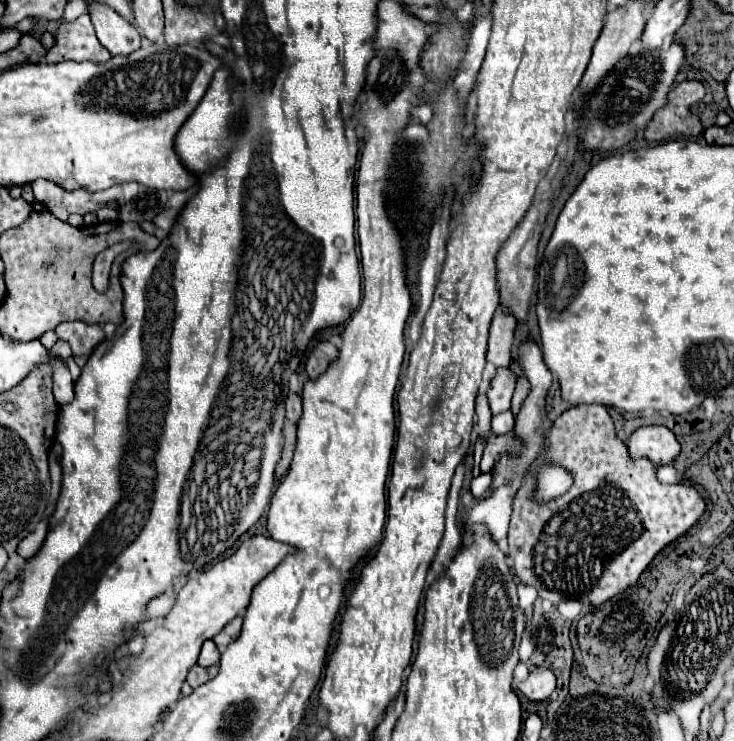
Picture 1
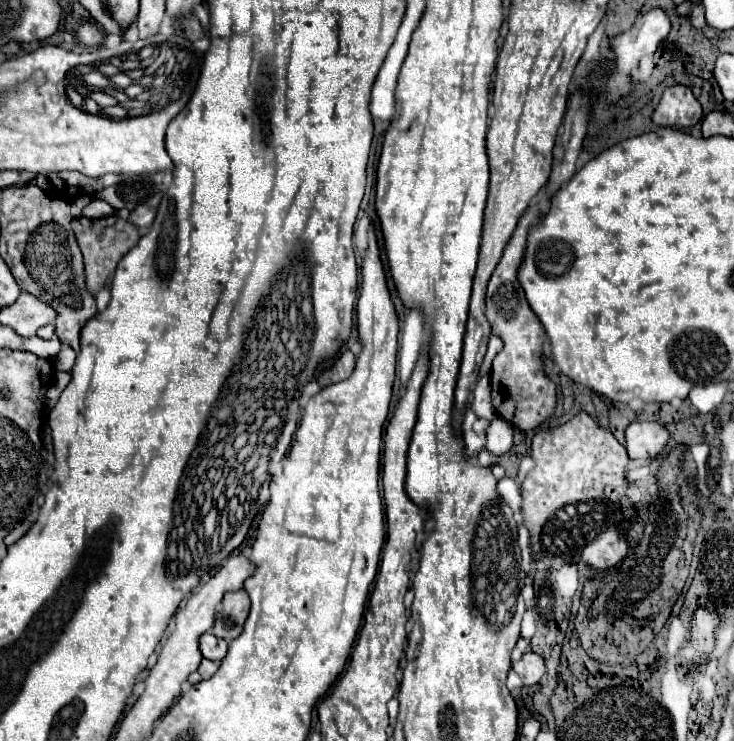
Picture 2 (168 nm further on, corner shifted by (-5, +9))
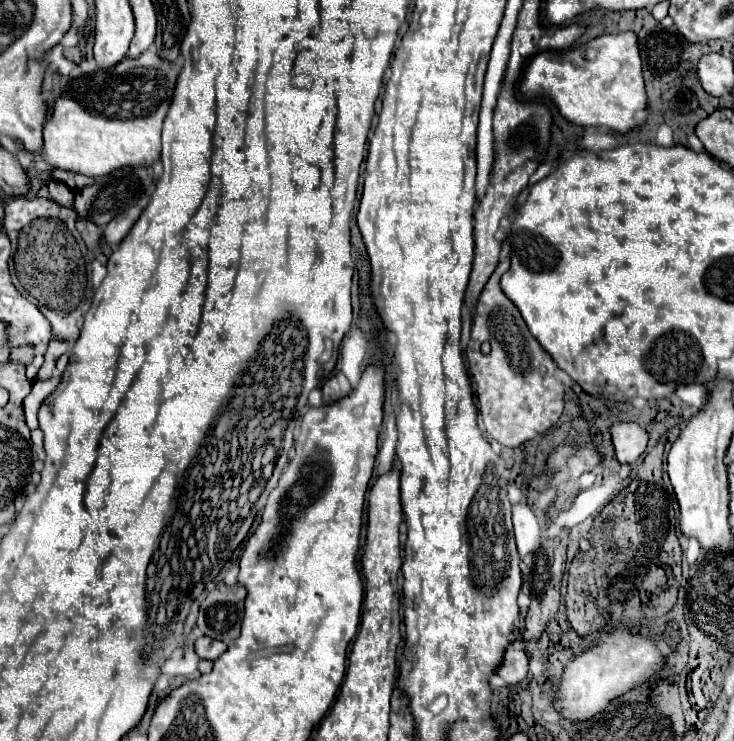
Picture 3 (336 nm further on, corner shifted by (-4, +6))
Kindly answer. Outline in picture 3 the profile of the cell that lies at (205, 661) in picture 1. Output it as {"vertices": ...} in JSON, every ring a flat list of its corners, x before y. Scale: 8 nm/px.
{"vertices":[[200,636,196,640,196,654,200,658,206,658,206,660,216,660,228,646,220,640,212,640,212,638,206,638,206,636]]}

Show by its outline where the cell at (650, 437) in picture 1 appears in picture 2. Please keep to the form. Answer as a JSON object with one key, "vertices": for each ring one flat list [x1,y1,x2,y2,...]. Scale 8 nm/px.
{"vertices":[[633,421,625,429,625,447,631,459,653,459,669,441,669,431,655,421]]}

